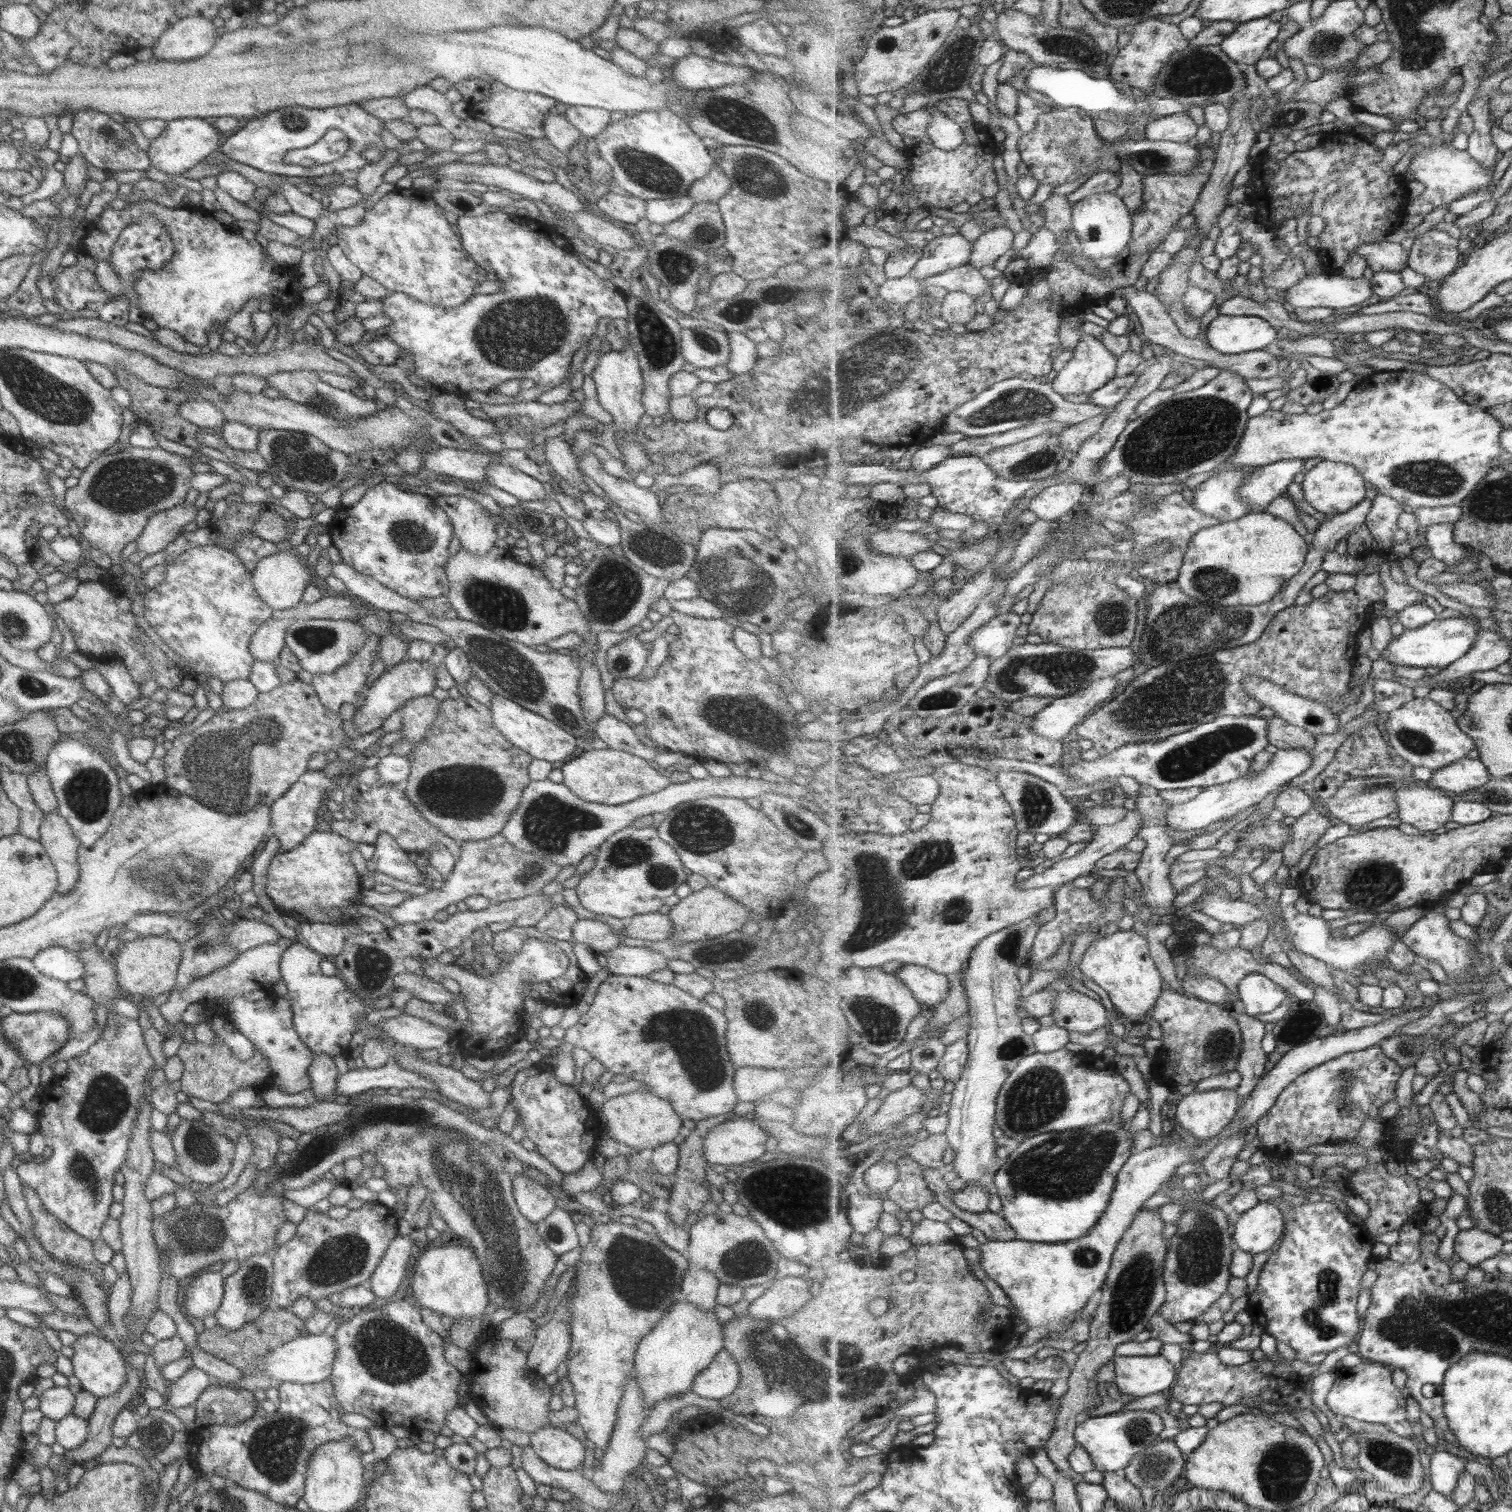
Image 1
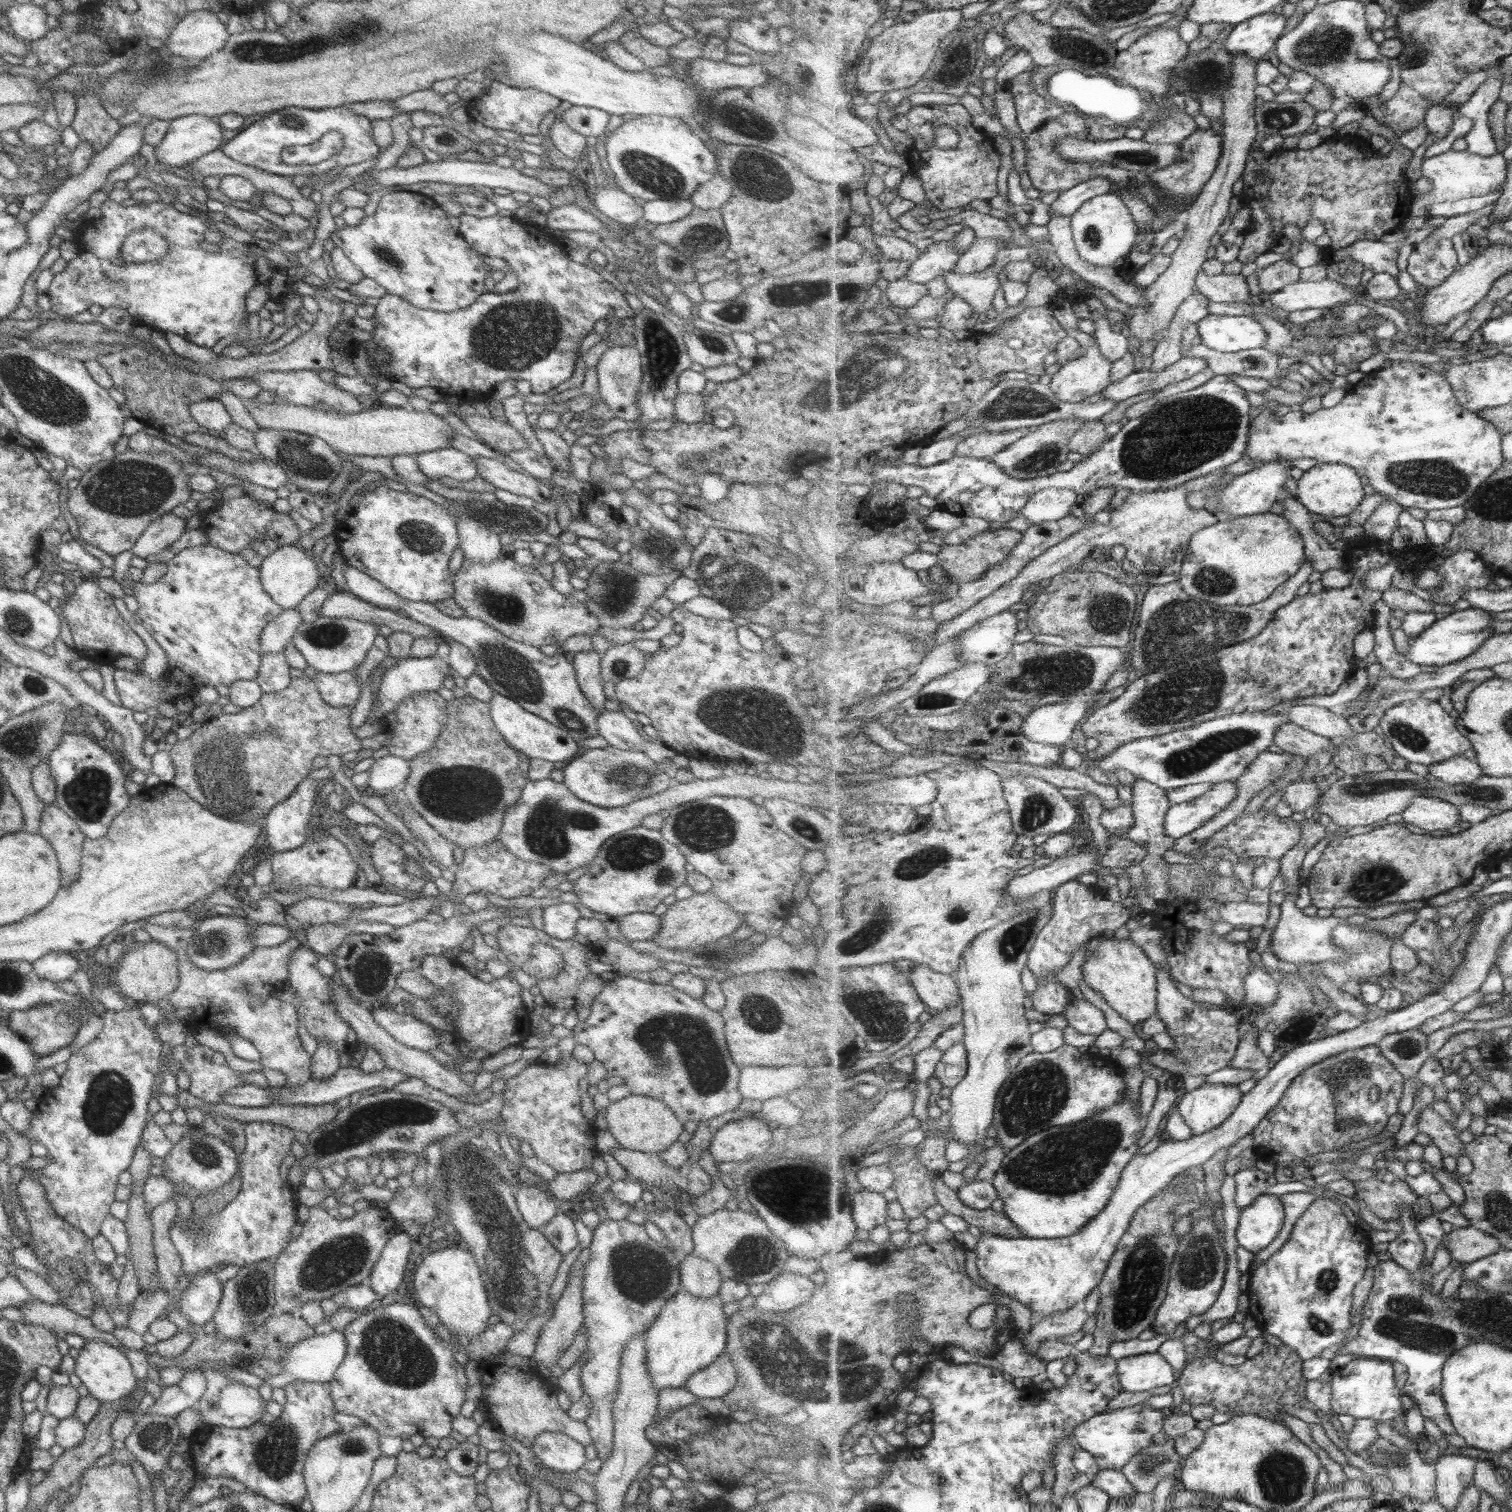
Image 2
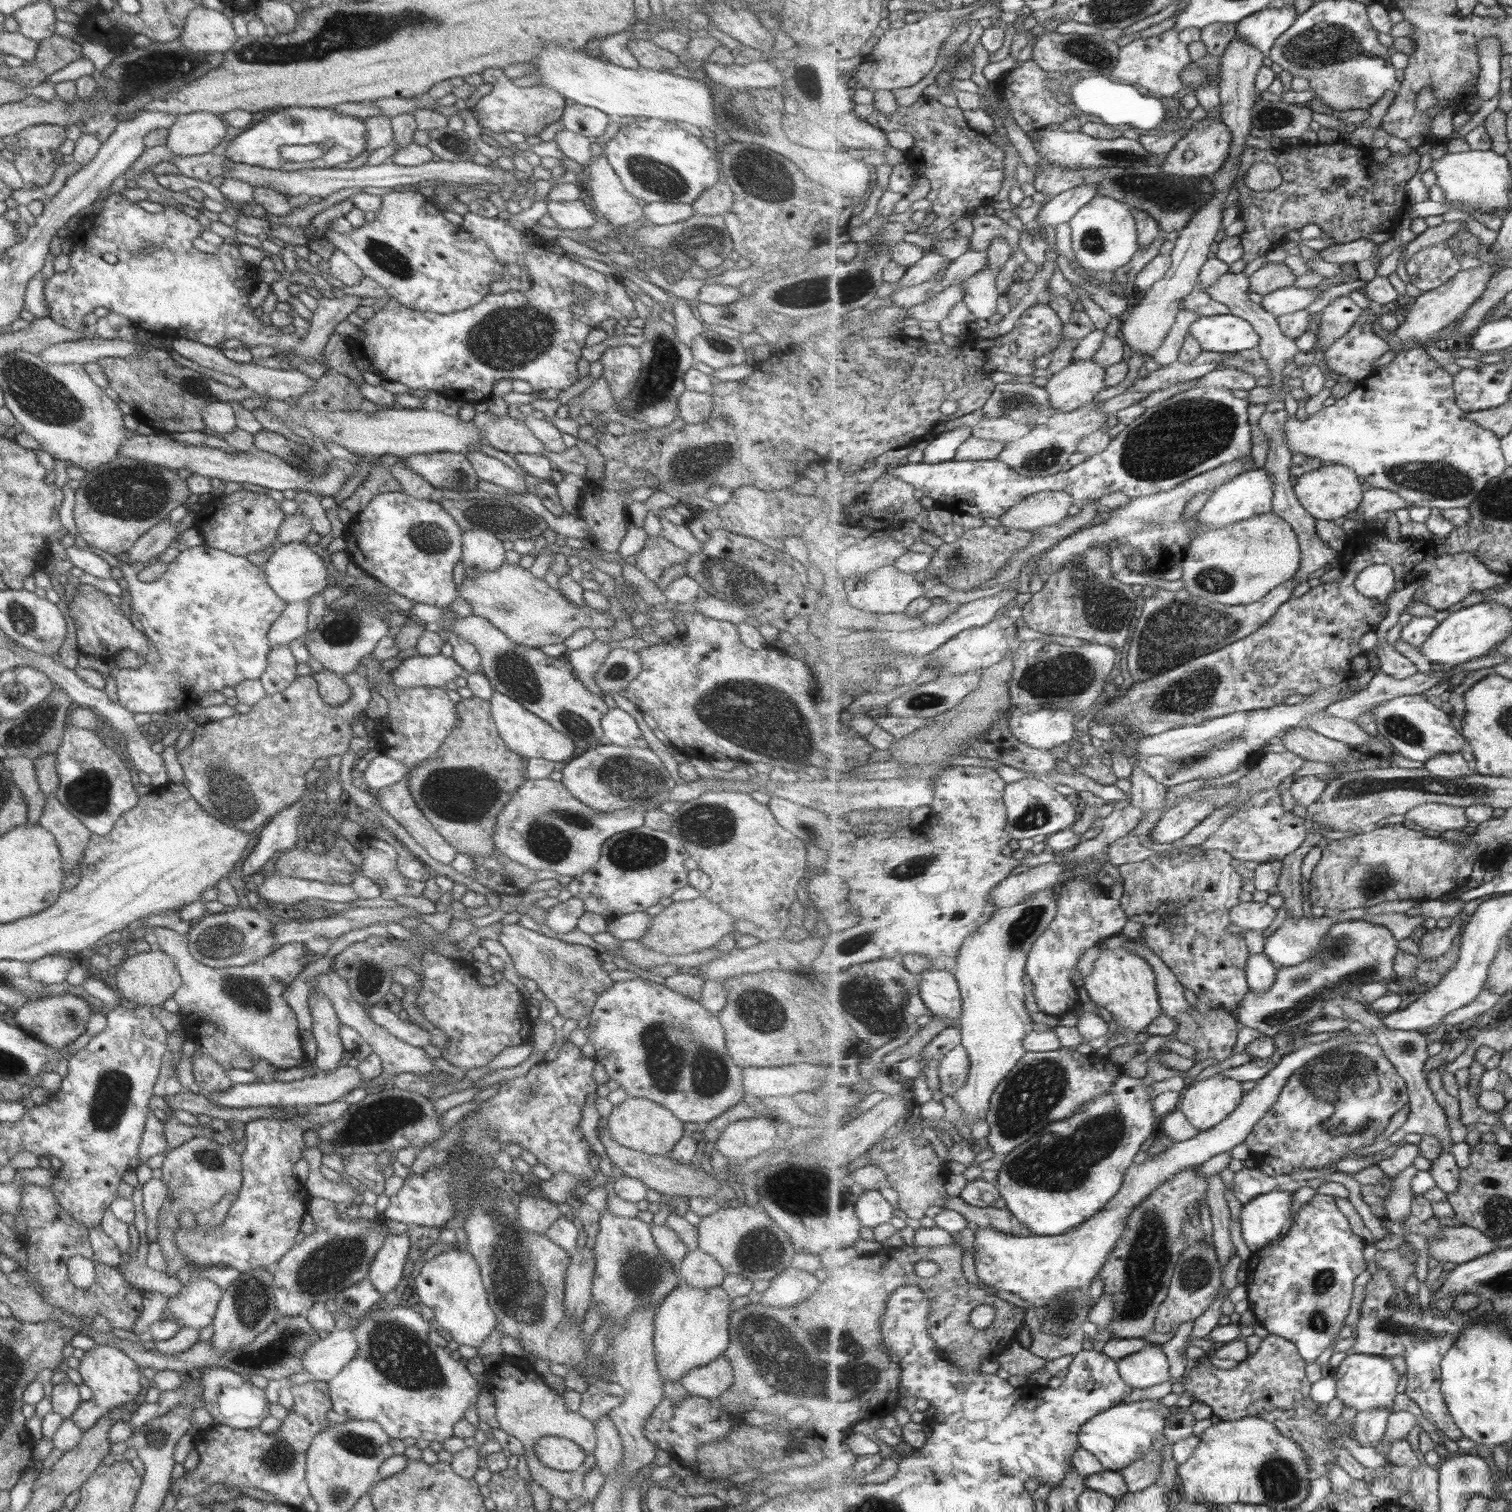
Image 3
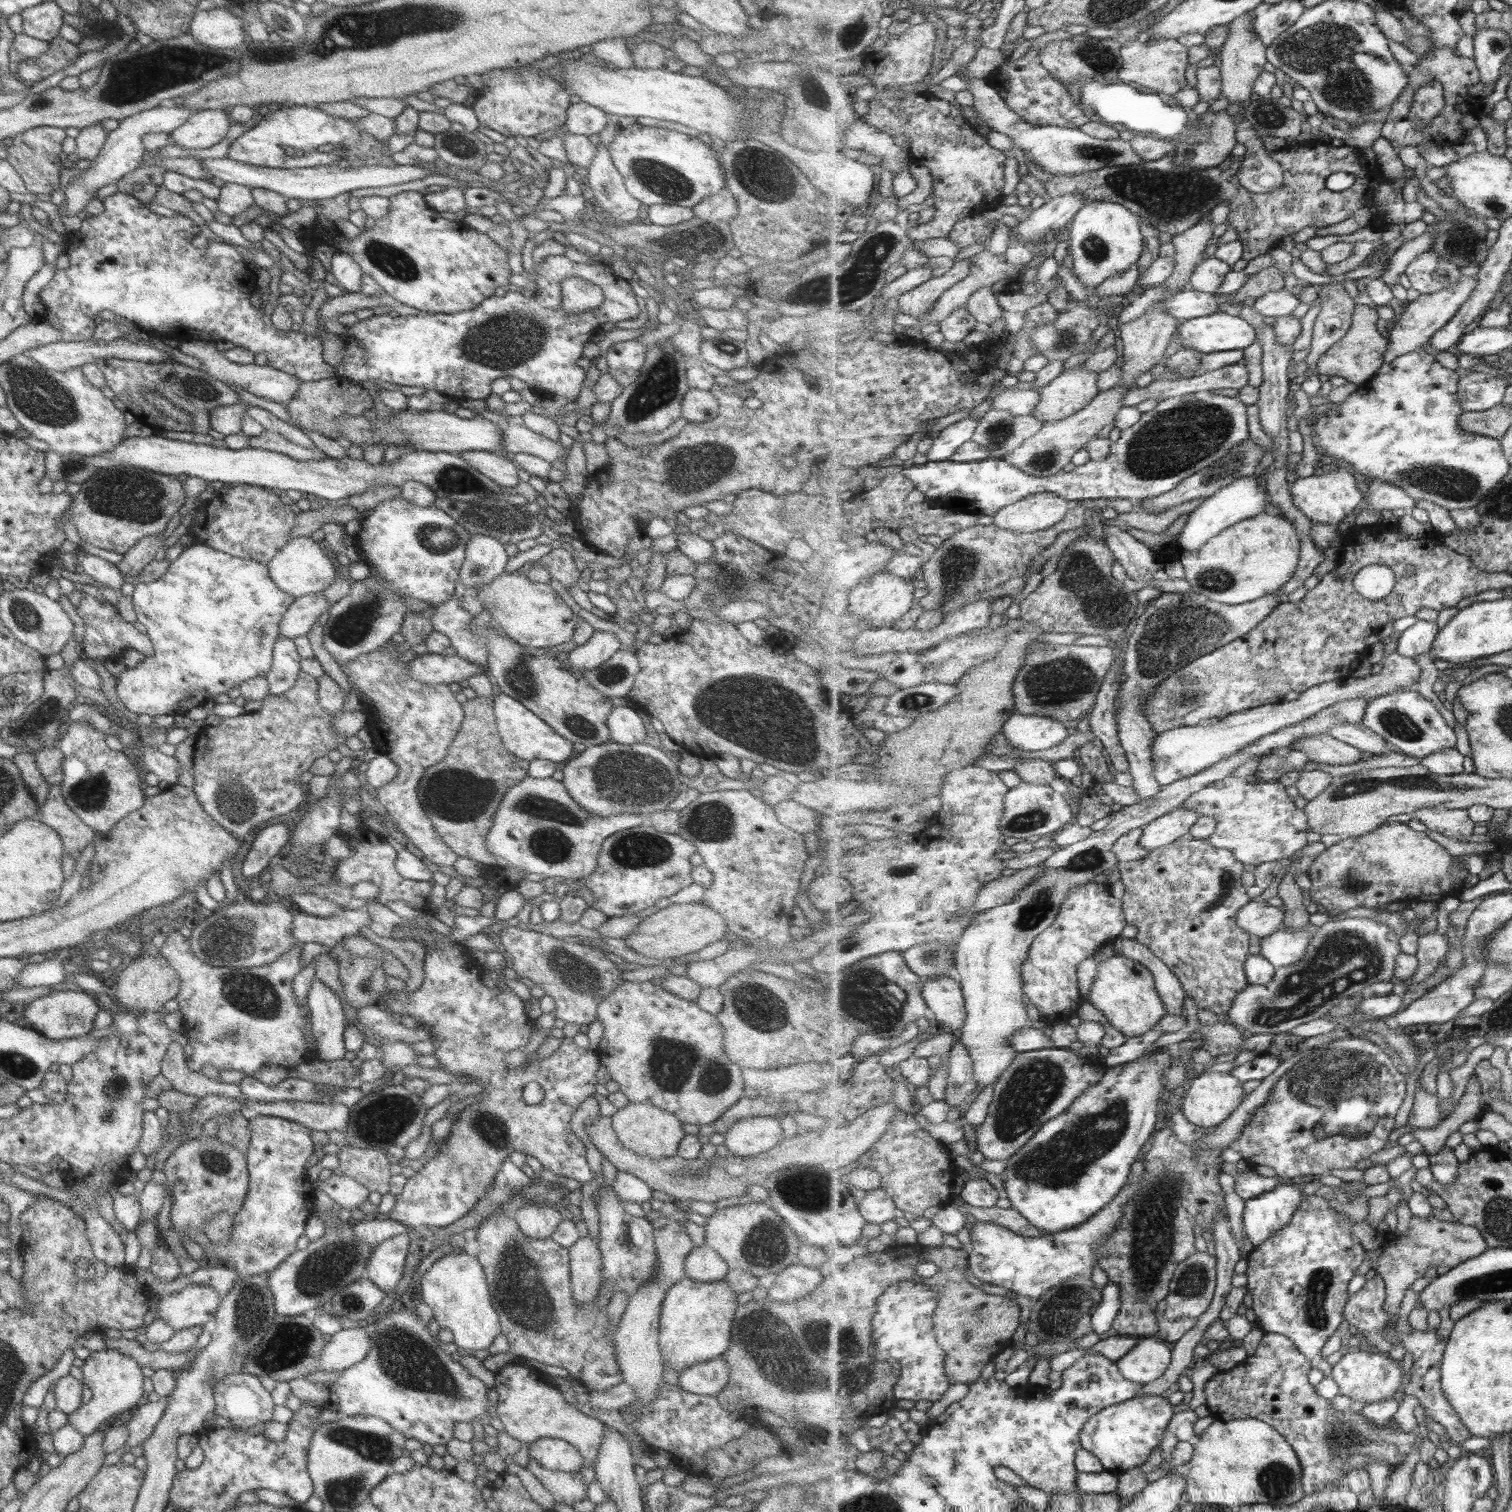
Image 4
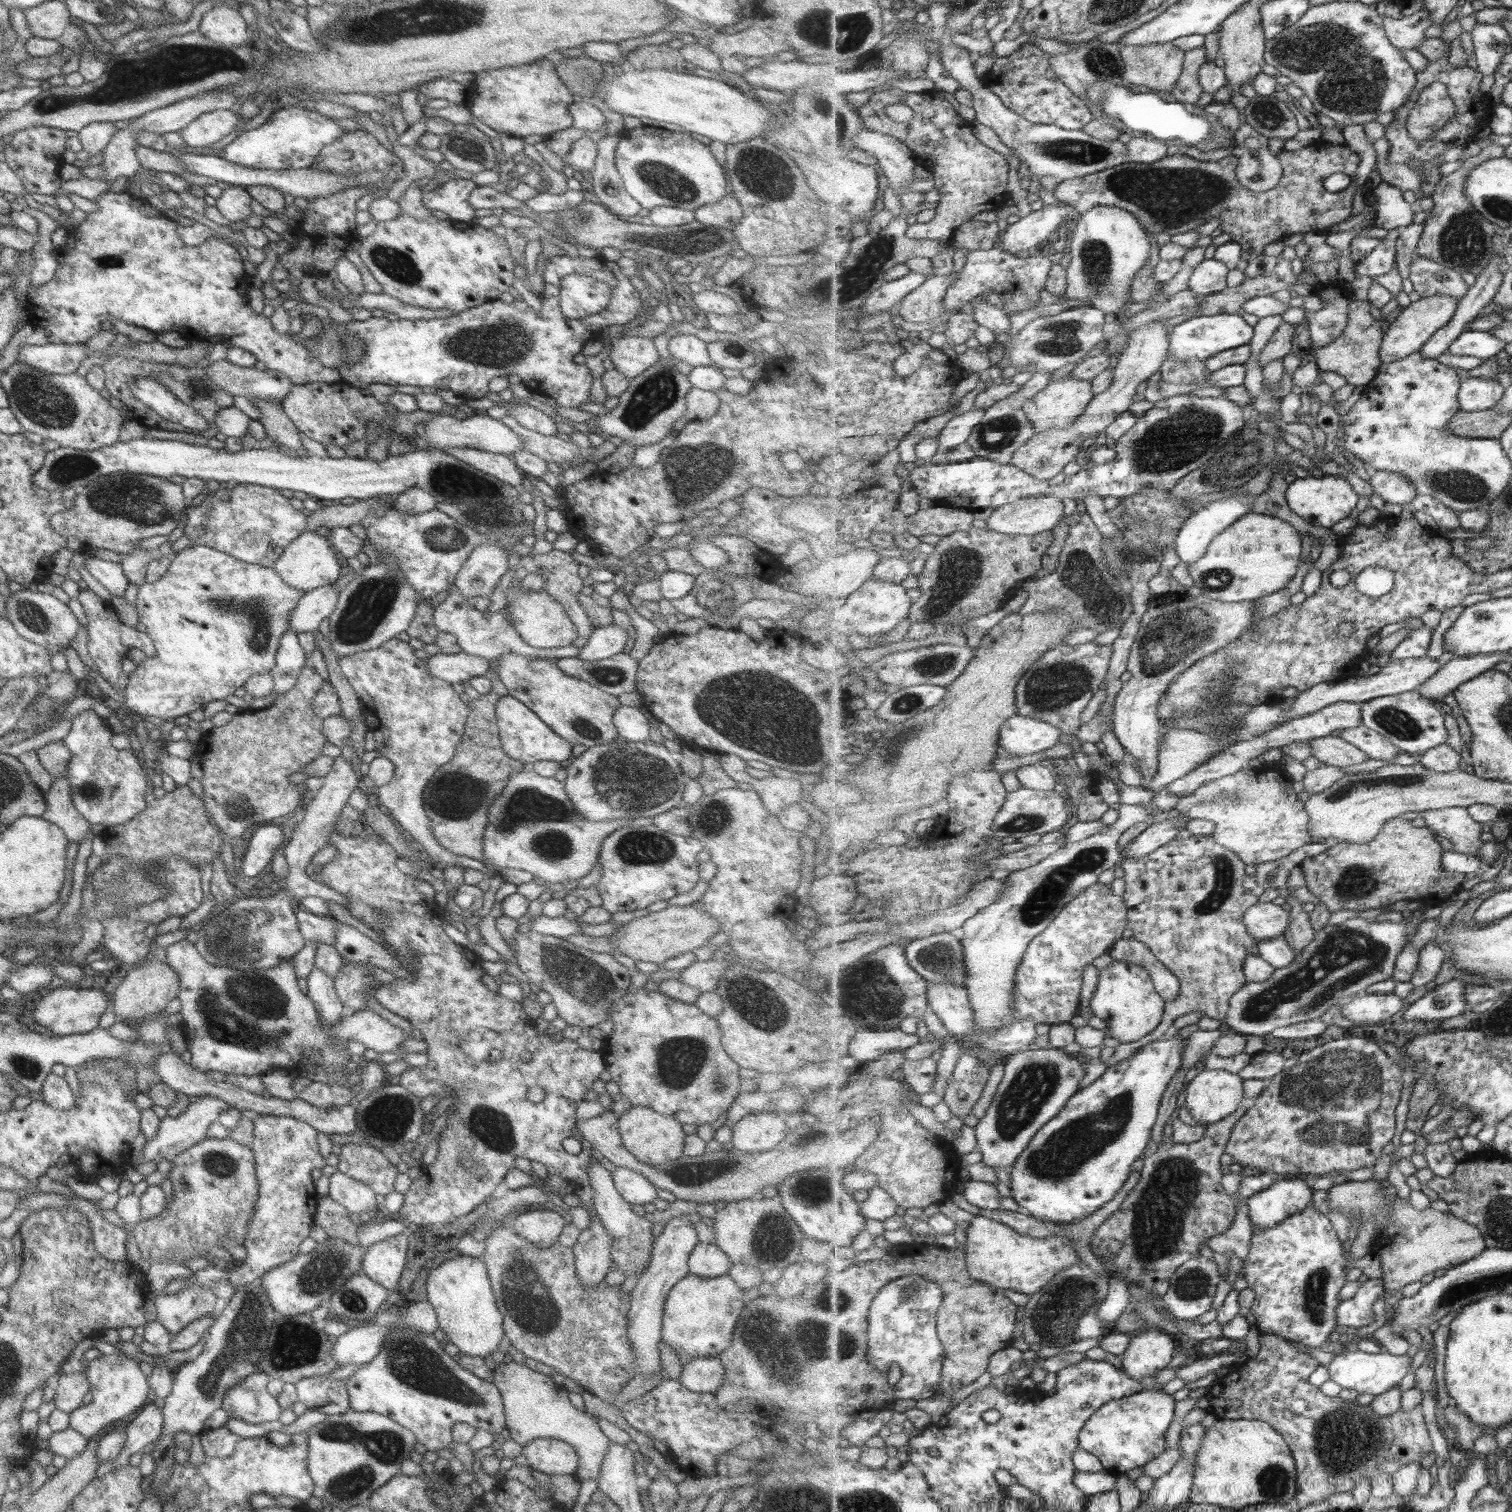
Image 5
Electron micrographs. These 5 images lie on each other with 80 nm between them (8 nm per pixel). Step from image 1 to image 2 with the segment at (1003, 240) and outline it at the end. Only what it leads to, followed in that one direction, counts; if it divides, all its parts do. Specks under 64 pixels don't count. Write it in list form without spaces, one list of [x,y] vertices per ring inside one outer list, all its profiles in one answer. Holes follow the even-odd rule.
[[[976,238],[971,248],[961,255],[952,272],[971,274],[989,268],[995,262],[999,247],[1001,247],[1001,239]]]

